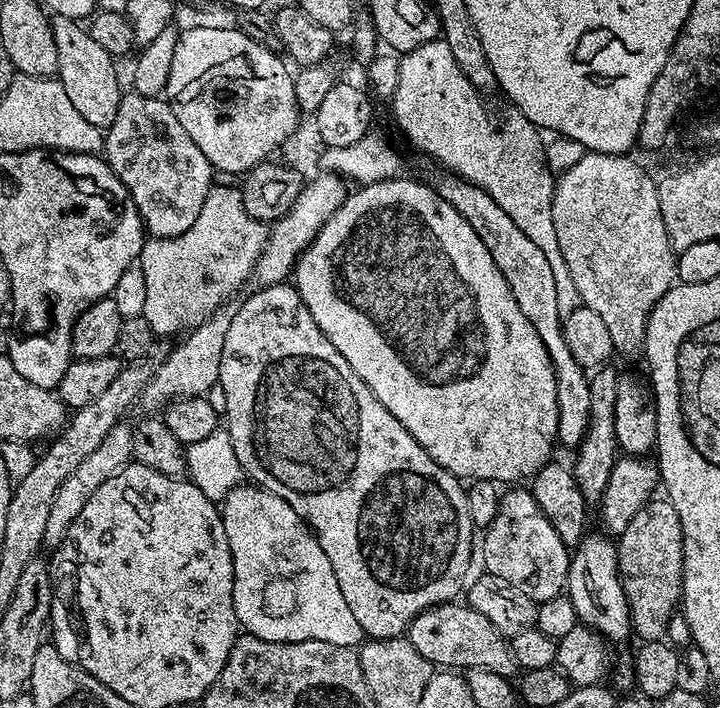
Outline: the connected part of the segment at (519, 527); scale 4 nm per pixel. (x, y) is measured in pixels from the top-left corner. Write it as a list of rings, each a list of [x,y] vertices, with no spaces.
[[[512,486],[509,492],[505,491],[498,502],[498,514],[494,514],[494,522],[490,522],[488,528],[483,529],[484,545],[479,545],[478,552],[484,555],[483,571],[490,576],[497,576],[510,582],[514,590],[522,590],[526,598],[534,601],[549,600],[561,595],[568,583],[568,562],[570,549],[558,538],[554,526],[550,526],[550,518],[542,514],[542,506],[534,502],[531,491],[524,486]]]

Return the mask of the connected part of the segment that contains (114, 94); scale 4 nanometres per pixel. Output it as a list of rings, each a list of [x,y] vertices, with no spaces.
[[[53,15],[51,22],[54,50],[58,50],[56,76],[62,90],[66,90],[66,95],[78,109],[78,114],[82,114],[82,118],[86,118],[90,126],[106,130],[118,114],[118,102],[122,95],[120,80],[116,77],[117,61],[100,43],[90,38],[87,27],[81,21]]]

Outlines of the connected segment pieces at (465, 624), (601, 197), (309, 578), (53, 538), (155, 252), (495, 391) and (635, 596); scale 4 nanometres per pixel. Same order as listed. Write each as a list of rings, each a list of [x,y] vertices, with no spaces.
[[[464,602],[435,604],[433,608],[420,612],[414,618],[414,622],[410,622],[406,639],[414,646],[414,650],[418,650],[418,654],[422,654],[422,658],[426,658],[432,665],[439,666],[444,670],[485,668],[486,670],[494,670],[494,674],[502,674],[509,678],[515,677],[518,672],[511,643],[489,620],[482,618],[482,614],[478,614],[478,610],[469,608]]]
[[[585,151],[564,173],[555,177],[556,189],[552,199],[552,217],[554,218],[554,234],[558,234],[558,246],[562,250],[562,258],[566,258],[566,270],[570,270],[570,278],[574,278],[574,286],[578,286],[580,303],[583,307],[594,310],[598,318],[610,333],[612,351],[617,357],[625,356],[628,360],[641,359],[644,356],[644,343],[646,342],[646,326],[654,306],[661,300],[668,289],[677,283],[676,257],[670,238],[666,234],[666,222],[662,222],[662,206],[658,202],[657,181],[640,164],[635,164],[631,155],[615,156],[614,154],[602,154],[601,152]]]
[[[241,482],[230,494],[222,501],[222,515],[224,517],[224,529],[226,530],[226,542],[230,542],[230,554],[234,562],[234,610],[236,619],[242,625],[245,633],[257,636],[270,642],[306,642],[307,640],[317,640],[318,642],[334,642],[334,646],[346,646],[347,648],[356,648],[364,643],[366,637],[362,626],[358,626],[358,618],[350,611],[350,605],[346,603],[345,596],[342,595],[342,589],[338,586],[338,578],[334,578],[334,566],[330,566],[330,558],[322,550],[318,538],[312,533],[311,528],[304,523],[304,519],[278,494],[268,492],[251,482]]]
[[[124,422],[116,424],[114,430],[110,430],[110,434],[106,434],[106,438],[102,438],[98,450],[91,452],[66,477],[66,482],[62,482],[62,487],[58,489],[58,495],[54,498],[48,521],[46,521],[43,543],[45,549],[59,549],[63,545],[74,518],[78,518],[78,514],[82,514],[82,506],[86,506],[86,502],[90,502],[90,494],[94,494],[94,490],[98,490],[98,486],[102,486],[102,482],[106,482],[106,478],[114,478],[114,474],[122,471],[132,460],[132,428],[126,424]]]
[[[216,182],[206,194],[206,202],[202,202],[202,211],[198,213],[198,218],[194,218],[194,226],[190,226],[190,230],[182,230],[182,234],[174,238],[145,239],[138,267],[146,278],[143,316],[154,336],[175,337],[187,333],[198,327],[210,314],[214,314],[214,310],[218,310],[235,292],[241,291],[250,270],[254,270],[254,262],[258,262],[258,254],[262,254],[262,246],[266,246],[268,230],[269,225],[265,221],[255,220],[246,214],[239,187],[231,188],[228,184]]]
[[[393,178],[391,180],[379,180],[373,184],[365,184],[357,187],[347,196],[342,202],[342,206],[338,206],[338,210],[328,219],[326,226],[322,226],[322,230],[316,235],[316,240],[300,256],[294,273],[294,286],[299,290],[302,302],[310,310],[314,322],[318,322],[318,328],[322,330],[322,334],[326,334],[326,338],[330,338],[330,342],[334,342],[338,354],[342,354],[342,358],[346,358],[346,362],[350,362],[354,374],[358,374],[358,378],[362,378],[366,382],[366,386],[370,386],[370,390],[378,398],[378,402],[382,402],[382,406],[386,406],[386,410],[390,410],[390,414],[394,414],[398,418],[398,422],[402,422],[402,426],[406,426],[406,430],[410,430],[412,437],[423,446],[426,454],[430,454],[430,458],[434,458],[434,462],[438,462],[438,466],[442,466],[447,472],[452,472],[455,476],[459,476],[468,482],[473,480],[520,482],[523,481],[520,480],[523,476],[531,478],[535,476],[539,468],[544,467],[553,459],[552,447],[557,447],[558,444],[556,438],[556,431],[558,430],[556,379],[550,362],[550,354],[546,354],[546,346],[542,346],[542,338],[538,338],[538,330],[534,330],[534,326],[530,326],[526,314],[522,314],[522,310],[518,310],[518,302],[514,302],[514,294],[510,294],[510,286],[506,286],[506,278],[502,278],[502,270],[498,270],[494,258],[490,258],[490,250],[486,250],[486,246],[482,246],[482,238],[478,238],[478,234],[474,234],[470,222],[466,222],[466,218],[462,218],[462,214],[458,214],[458,210],[454,210],[454,206],[450,206],[450,202],[446,202],[446,198],[439,196],[431,183],[419,184],[416,180],[400,179]]]
[[[653,498],[648,501],[638,514],[630,521],[630,526],[622,530],[618,537],[616,549],[618,566],[620,567],[620,581],[622,590],[626,594],[628,613],[632,630],[637,641],[664,640],[667,634],[667,626],[672,617],[677,615],[682,604],[684,594],[684,539],[682,538],[682,522],[678,518],[678,510],[666,498]]]

